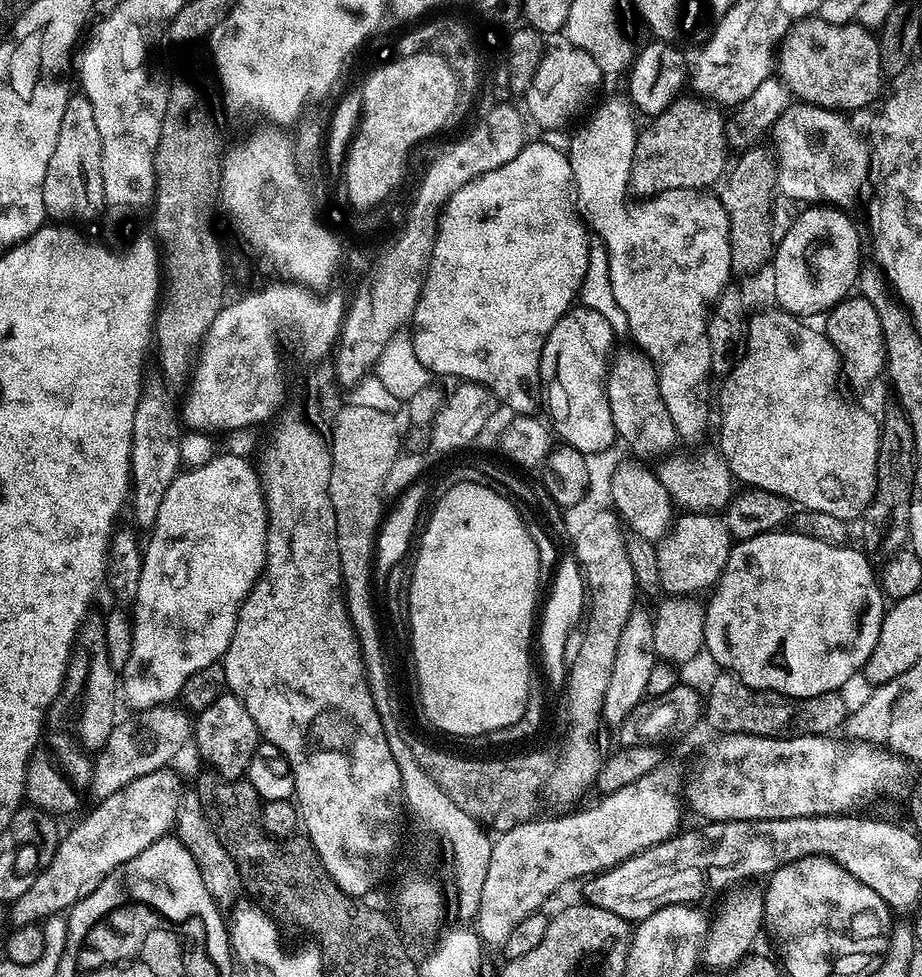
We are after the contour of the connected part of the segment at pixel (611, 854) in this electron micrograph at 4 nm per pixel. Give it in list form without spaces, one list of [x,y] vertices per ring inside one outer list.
[[[645,778],[643,780],[639,780],[638,782],[634,782],[630,786],[622,786],[622,790],[618,790],[617,792],[607,793],[607,795],[605,795],[603,798],[600,798],[600,799],[604,799],[604,800],[598,801],[597,804],[593,806],[593,808],[586,808],[582,812],[572,812],[569,814],[569,816],[558,816],[554,820],[538,820],[538,818],[531,818],[531,819],[528,819],[527,821],[525,821],[523,824],[518,824],[518,825],[514,826],[512,829],[508,829],[505,832],[499,833],[499,835],[497,835],[495,837],[495,839],[493,839],[493,841],[492,841],[493,850],[490,853],[490,866],[487,867],[486,882],[483,883],[481,904],[478,906],[477,914],[476,914],[475,919],[474,919],[474,931],[475,931],[476,935],[480,937],[481,941],[483,941],[483,943],[485,945],[496,944],[496,946],[502,946],[506,942],[506,938],[510,938],[510,934],[514,930],[514,926],[518,922],[522,922],[522,918],[526,918],[530,914],[534,914],[535,912],[541,911],[541,909],[543,909],[545,907],[543,904],[547,902],[548,896],[554,895],[555,892],[558,891],[559,888],[563,886],[563,884],[568,884],[571,882],[571,880],[578,879],[579,876],[584,876],[583,878],[591,878],[591,877],[595,876],[597,872],[606,872],[606,871],[608,871],[609,868],[614,867],[616,864],[622,863],[623,860],[629,860],[629,858],[631,858],[632,856],[636,856],[640,852],[645,852],[647,848],[652,848],[655,844],[661,844],[661,842],[663,842],[663,840],[670,840],[670,839],[672,839],[673,836],[677,835],[677,833],[679,833],[681,831],[681,828],[682,828],[682,825],[680,825],[680,804],[681,804],[681,801],[678,799],[678,796],[677,796],[678,801],[676,801],[675,794],[672,792],[667,792],[667,790],[664,789],[662,785],[651,784],[652,782],[653,781],[651,779]]]

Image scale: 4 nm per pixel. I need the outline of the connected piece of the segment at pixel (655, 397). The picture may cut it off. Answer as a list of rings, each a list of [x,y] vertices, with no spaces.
[[[632,346],[619,352],[611,357],[608,369],[608,405],[616,435],[632,447],[636,456],[661,457],[668,450],[666,448],[677,443],[678,437],[670,410],[666,410],[666,402],[662,402],[656,364],[644,351]]]

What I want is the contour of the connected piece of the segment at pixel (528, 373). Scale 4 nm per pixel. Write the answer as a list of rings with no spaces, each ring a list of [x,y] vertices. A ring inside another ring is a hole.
[[[525,143],[523,150],[506,166],[498,166],[498,170],[490,170],[462,186],[444,204],[439,220],[436,221],[436,237],[432,247],[432,256],[428,260],[428,271],[424,273],[424,285],[412,315],[410,335],[414,342],[414,354],[418,354],[418,362],[426,366],[429,374],[436,372],[440,376],[457,376],[460,382],[484,384],[491,389],[501,405],[509,408],[509,413],[518,416],[536,416],[542,408],[542,385],[540,382],[540,359],[542,346],[554,330],[554,322],[562,318],[568,309],[577,303],[582,286],[582,278],[586,278],[586,262],[588,261],[588,238],[590,232],[586,227],[577,207],[574,191],[572,161],[564,156],[552,144]]]

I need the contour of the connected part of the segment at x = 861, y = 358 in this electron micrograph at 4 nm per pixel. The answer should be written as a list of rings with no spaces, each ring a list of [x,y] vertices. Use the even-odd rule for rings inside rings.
[[[850,296],[836,304],[825,317],[824,333],[841,356],[845,381],[854,388],[864,388],[885,371],[887,360],[884,352],[884,331],[881,319],[868,299]]]

